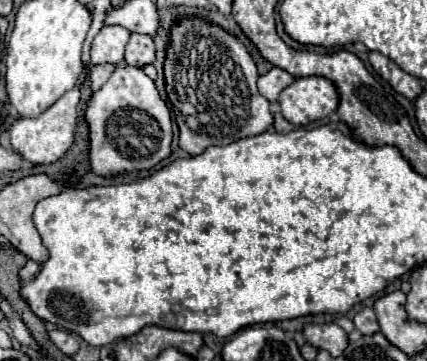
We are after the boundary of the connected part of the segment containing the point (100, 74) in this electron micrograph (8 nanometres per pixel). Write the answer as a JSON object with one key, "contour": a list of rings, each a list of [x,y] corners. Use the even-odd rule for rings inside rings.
{"contour":[[[112,64],[92,66],[92,70],[90,70],[90,88],[96,92],[96,90],[110,78],[112,72],[114,72],[114,66],[112,66]]]}

